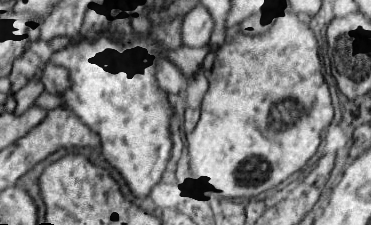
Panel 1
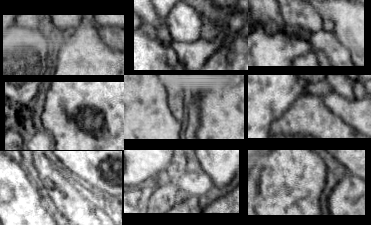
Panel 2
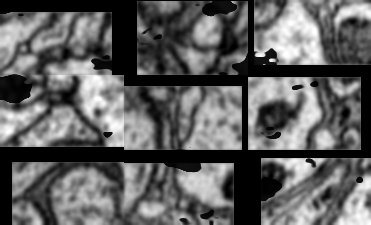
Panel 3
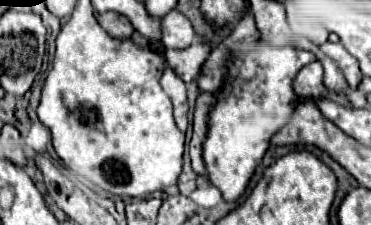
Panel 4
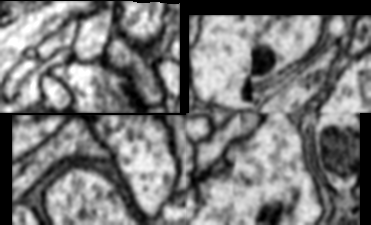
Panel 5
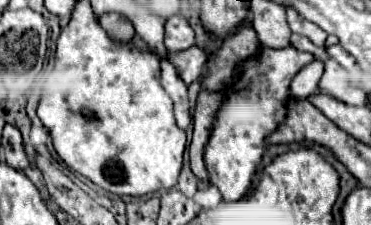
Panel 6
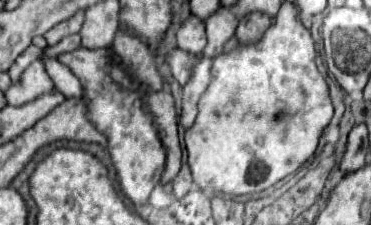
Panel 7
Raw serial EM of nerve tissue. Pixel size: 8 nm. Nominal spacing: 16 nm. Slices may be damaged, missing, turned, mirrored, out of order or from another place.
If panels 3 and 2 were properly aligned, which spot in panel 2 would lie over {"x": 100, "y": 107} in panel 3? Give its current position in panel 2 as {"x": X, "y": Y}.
{"x": 270, "y": 98}

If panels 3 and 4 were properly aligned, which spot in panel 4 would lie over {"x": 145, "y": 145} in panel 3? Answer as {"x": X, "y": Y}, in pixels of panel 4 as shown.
{"x": 219, "y": 135}

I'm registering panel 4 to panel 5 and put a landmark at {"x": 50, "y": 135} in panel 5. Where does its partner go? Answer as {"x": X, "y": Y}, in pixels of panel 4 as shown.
{"x": 331, "y": 120}

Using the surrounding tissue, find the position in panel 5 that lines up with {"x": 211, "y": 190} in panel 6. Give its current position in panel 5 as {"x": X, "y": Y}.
{"x": 170, "y": 205}

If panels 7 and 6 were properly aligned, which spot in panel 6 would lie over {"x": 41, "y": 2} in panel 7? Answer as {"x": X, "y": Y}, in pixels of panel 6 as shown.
{"x": 329, "y": 2}

